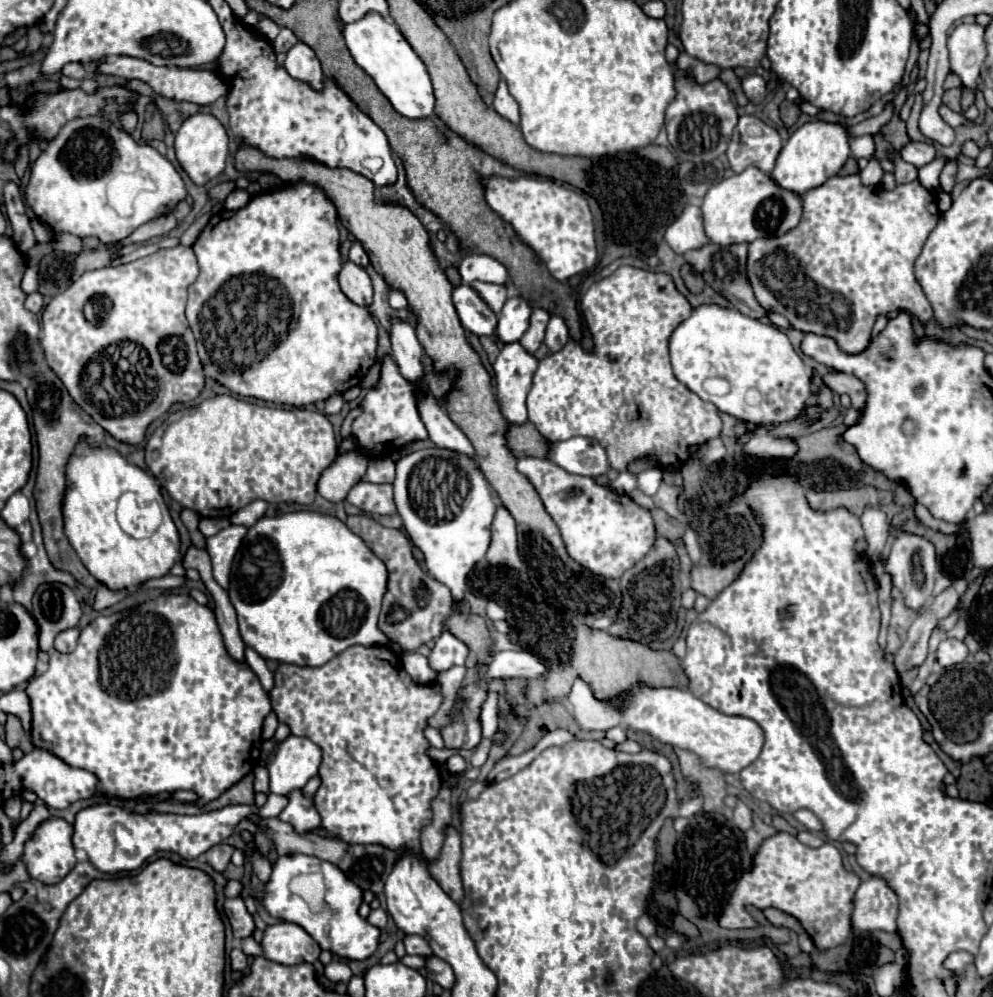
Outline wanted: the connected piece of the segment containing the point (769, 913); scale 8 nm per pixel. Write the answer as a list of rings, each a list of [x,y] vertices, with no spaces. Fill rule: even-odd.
[[[766,909],[764,915],[766,915],[766,919],[768,919],[774,927],[788,927],[788,929],[798,931],[798,929],[796,929],[796,927],[798,927],[798,921],[796,921],[792,915],[788,915],[788,913],[782,913],[782,911],[778,911],[778,909]]]

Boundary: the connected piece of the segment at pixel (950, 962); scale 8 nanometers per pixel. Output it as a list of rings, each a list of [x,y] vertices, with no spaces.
[[[956,951],[946,959],[946,967],[954,969],[954,971],[962,971],[966,965],[974,963],[974,955],[966,953],[966,951]]]

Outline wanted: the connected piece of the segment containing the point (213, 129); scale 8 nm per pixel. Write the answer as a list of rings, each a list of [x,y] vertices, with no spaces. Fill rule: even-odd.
[[[196,113],[190,119],[186,119],[186,123],[182,123],[180,131],[176,133],[176,157],[182,165],[182,169],[188,173],[188,177],[196,183],[196,185],[208,185],[212,179],[216,179],[222,171],[224,171],[224,163],[228,157],[228,133],[226,129],[220,125],[220,121],[210,115],[210,113]]]

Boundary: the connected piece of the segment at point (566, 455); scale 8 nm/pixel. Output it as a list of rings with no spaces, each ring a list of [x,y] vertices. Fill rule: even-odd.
[[[590,437],[554,441],[548,459],[574,475],[598,477],[610,471],[606,449],[596,439]]]

